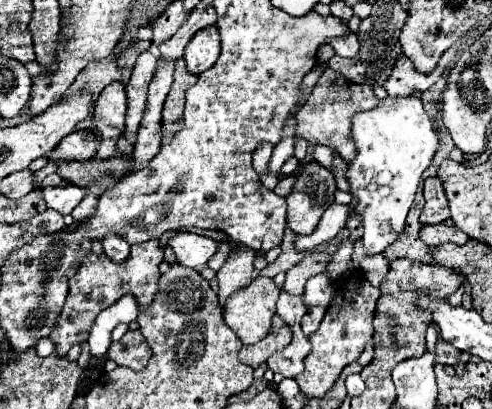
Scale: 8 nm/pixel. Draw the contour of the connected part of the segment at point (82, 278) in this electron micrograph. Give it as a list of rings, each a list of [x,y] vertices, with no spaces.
[[[159,240],[133,244],[131,254],[123,264],[115,264],[113,260],[107,260],[107,256],[97,256],[97,254],[87,256],[87,260],[83,260],[77,274],[71,278],[69,296],[65,300],[63,312],[55,324],[55,332],[51,332],[49,336],[55,344],[55,352],[59,356],[65,356],[73,344],[85,342],[95,316],[101,310],[115,304],[123,294],[129,292],[137,298],[141,306],[147,306],[153,300],[153,294],[157,292],[157,280],[159,280],[157,266],[161,264],[161,260],[163,260],[163,250],[159,248]]]

